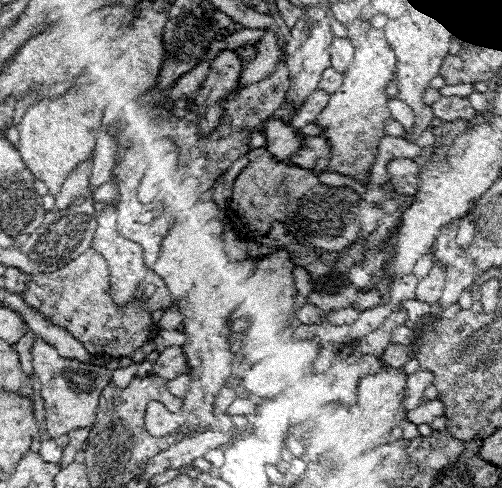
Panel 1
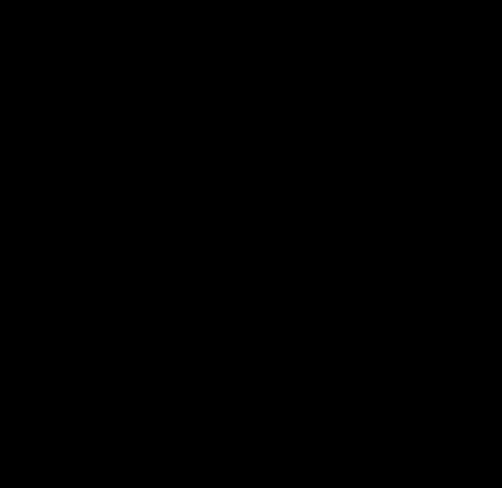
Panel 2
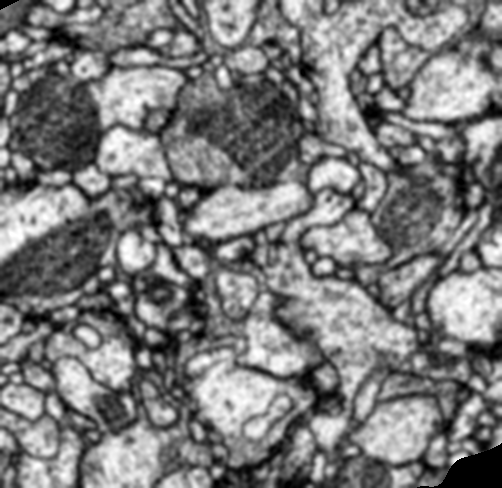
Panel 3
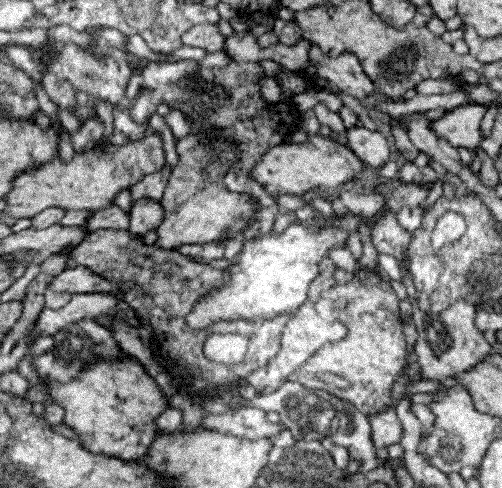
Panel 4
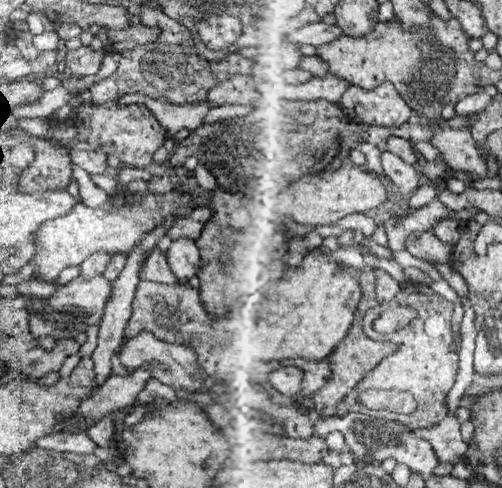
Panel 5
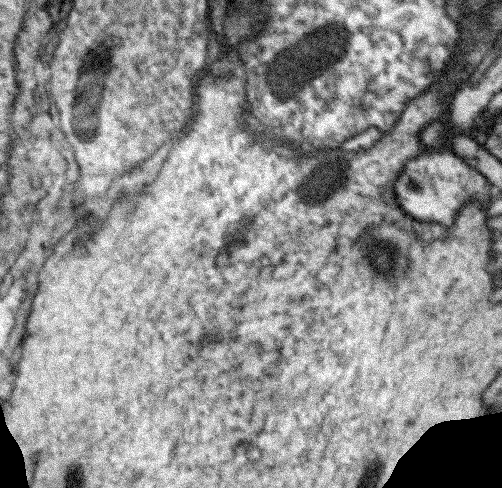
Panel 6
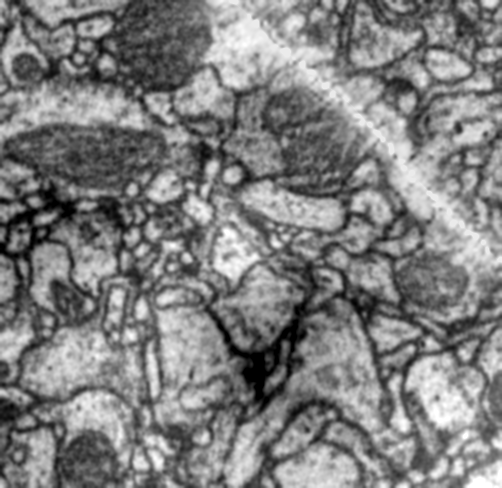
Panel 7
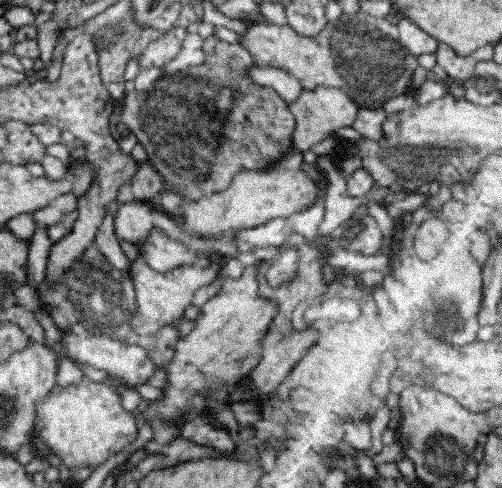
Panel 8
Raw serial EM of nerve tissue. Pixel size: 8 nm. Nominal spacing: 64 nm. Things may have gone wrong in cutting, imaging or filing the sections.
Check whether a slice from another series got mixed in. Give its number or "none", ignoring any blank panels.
6

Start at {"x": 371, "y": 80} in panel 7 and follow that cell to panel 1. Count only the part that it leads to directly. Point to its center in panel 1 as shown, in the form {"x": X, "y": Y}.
{"x": 428, "y": 290}

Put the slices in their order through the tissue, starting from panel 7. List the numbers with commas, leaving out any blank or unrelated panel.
7, 3, 8, 5, 4, 1

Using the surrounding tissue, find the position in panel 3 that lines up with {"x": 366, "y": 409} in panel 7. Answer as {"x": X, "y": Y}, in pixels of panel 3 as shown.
{"x": 413, "y": 350}

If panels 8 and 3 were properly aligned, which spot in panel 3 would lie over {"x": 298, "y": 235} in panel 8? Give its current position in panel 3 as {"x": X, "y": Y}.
{"x": 212, "y": 269}

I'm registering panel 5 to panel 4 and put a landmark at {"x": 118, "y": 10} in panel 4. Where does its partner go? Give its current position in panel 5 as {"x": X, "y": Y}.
{"x": 145, "y": 74}

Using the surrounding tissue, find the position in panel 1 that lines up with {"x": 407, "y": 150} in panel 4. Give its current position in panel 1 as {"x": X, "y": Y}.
{"x": 244, "y": 408}

